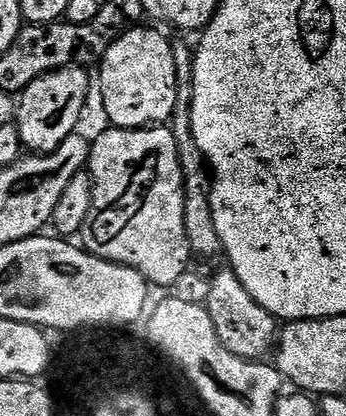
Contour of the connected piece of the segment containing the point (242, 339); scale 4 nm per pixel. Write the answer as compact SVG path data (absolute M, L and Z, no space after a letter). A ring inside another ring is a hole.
M223 269L223 273L218 273L211 279L210 294L204 298L206 310L210 312L210 318L216 327L216 335L220 343L232 351L232 355L247 359L265 358L265 353L269 354L276 345L276 318L264 307L260 307L260 303L256 303L248 291L244 291L244 283L240 283L233 269Z

